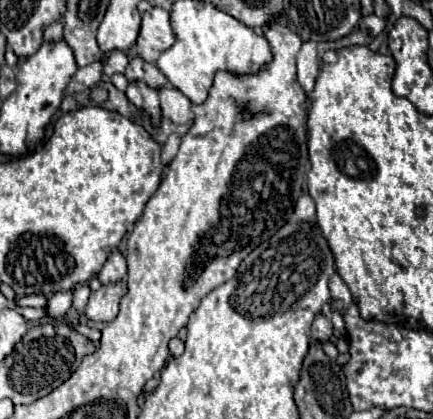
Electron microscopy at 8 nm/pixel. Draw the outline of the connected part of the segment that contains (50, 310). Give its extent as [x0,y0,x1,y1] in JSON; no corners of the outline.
[45,291,71,319]

